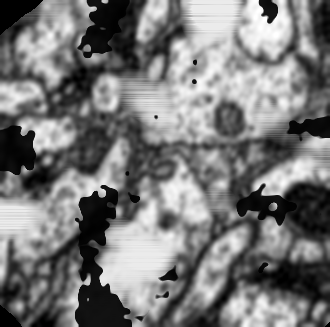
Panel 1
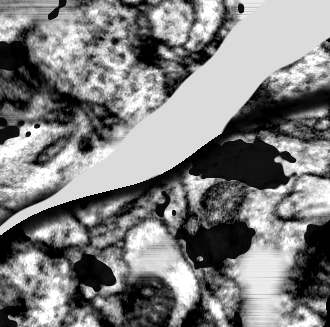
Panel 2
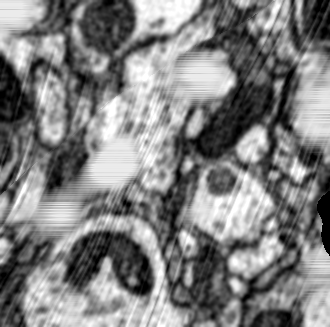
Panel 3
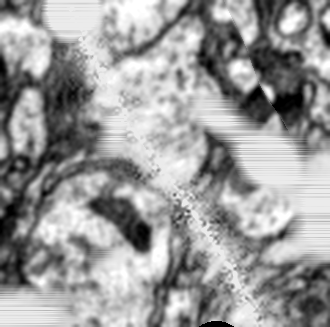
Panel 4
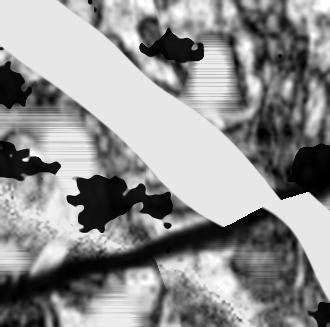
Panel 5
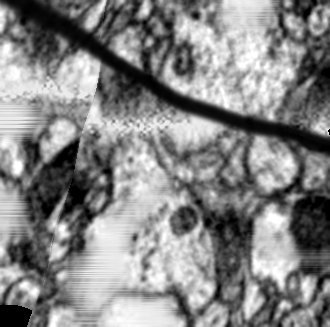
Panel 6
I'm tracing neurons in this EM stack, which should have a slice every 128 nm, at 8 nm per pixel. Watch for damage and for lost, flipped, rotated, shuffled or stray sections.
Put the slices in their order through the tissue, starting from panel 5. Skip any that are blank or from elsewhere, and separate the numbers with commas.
5, 3, 4, 6, 1, 2

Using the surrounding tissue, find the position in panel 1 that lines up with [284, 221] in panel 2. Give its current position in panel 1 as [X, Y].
[280, 46]

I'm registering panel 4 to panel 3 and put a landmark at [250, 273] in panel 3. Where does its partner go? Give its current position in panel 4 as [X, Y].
[272, 257]

